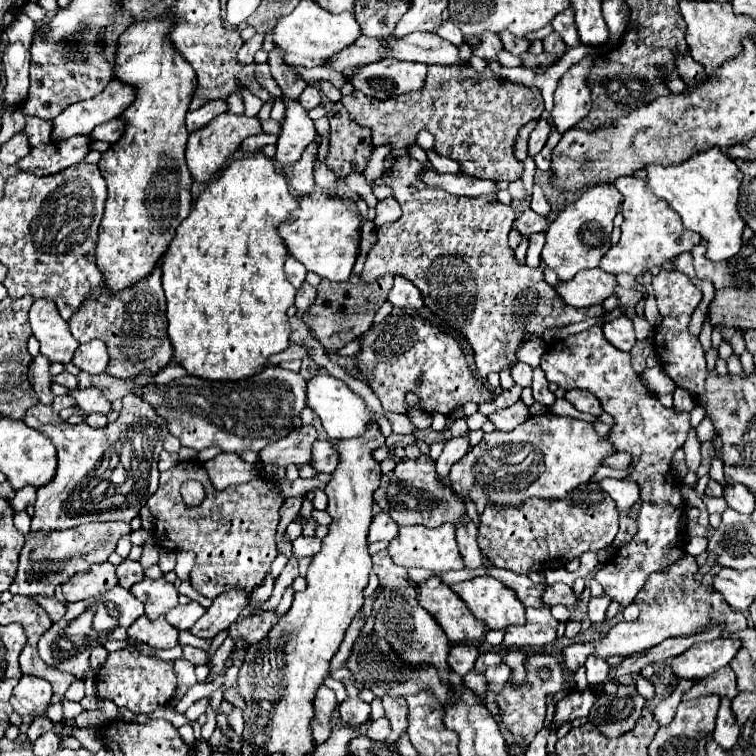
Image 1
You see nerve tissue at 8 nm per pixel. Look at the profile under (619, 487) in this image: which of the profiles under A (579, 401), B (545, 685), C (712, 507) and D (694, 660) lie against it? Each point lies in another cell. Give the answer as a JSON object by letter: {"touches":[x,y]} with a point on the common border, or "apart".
{"A":"apart","B":"apart","C":"apart","D":"apart"}

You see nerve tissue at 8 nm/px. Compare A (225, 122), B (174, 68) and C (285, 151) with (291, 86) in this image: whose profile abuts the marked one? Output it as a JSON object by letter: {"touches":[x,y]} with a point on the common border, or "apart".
{"A":"apart","B":"apart","C":{"touches":[291,99]}}

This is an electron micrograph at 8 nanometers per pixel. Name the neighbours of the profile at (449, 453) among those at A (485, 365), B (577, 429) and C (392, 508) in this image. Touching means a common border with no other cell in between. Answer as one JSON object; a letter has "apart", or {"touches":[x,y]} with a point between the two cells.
{"A":"apart","B":{"touches":[455,462]},"C":{"touches":[437,474]}}

